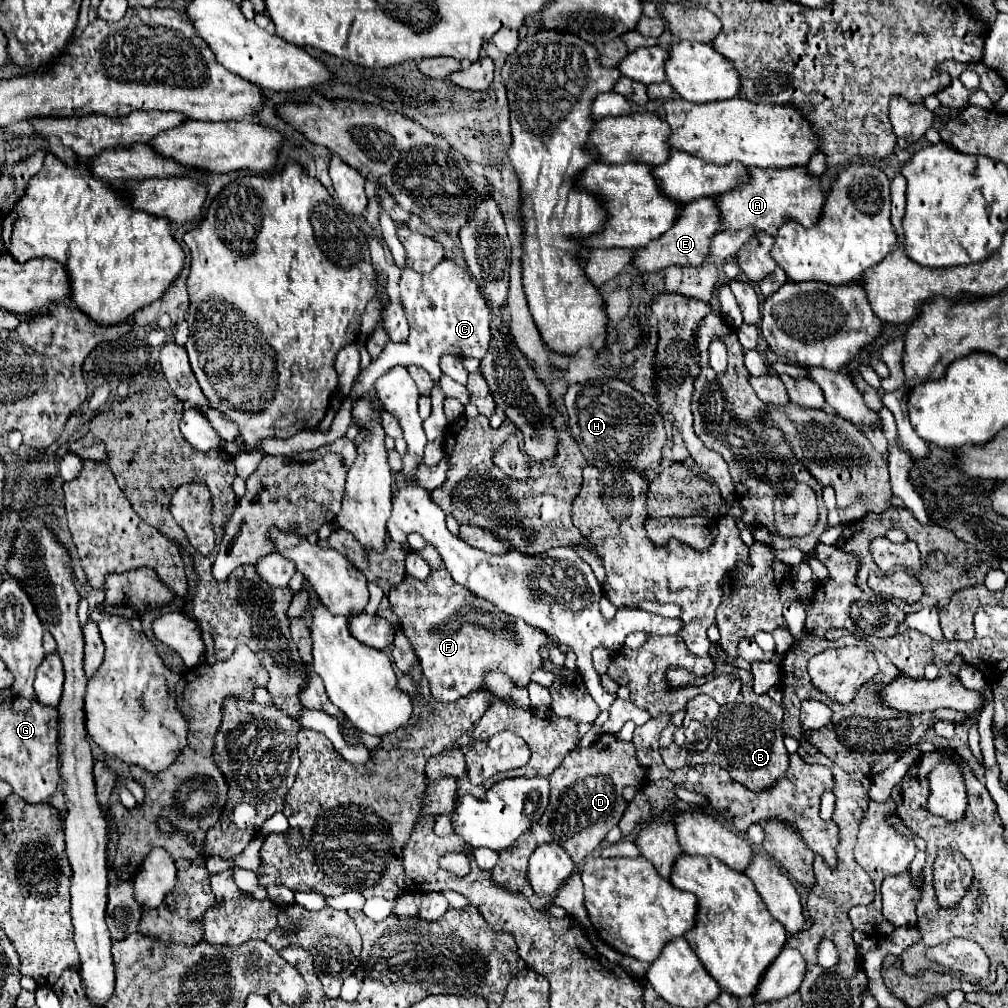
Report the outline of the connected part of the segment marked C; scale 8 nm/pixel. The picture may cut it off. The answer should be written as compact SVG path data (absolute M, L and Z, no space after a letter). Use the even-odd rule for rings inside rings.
M442 260L432 272L422 274L416 272L412 268L404 268L402 270L402 278L400 278L400 304L404 306L408 324L410 324L410 336L408 342L402 346L398 346L398 350L382 350L382 354L378 356L378 360L374 360L370 366L366 366L348 398L358 400L362 396L368 396L374 392L374 382L378 380L378 376L390 372L394 366L410 366L410 364L418 364L424 370L428 370L428 374L434 380L434 388L432 388L432 414L430 418L424 420L424 432L426 438L432 442L436 438L442 438L446 434L446 426L448 420L442 412L442 404L446 394L442 392L442 388L438 386L440 382L440 358L444 354L454 354L454 356L472 356L482 360L486 356L486 352L490 350L490 342L492 342L492 308L490 302L484 298L484 294L480 292L480 288L472 282L472 278L468 276L466 270L462 270L460 266L456 266L452 260Z

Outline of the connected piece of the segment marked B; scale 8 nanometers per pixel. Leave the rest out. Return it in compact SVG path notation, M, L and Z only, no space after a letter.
M742 684L736 702L720 708L710 748L706 752L718 754L716 760L722 768L726 768L730 774L738 774L738 782L752 792L760 792L774 784L774 780L788 768L788 754L782 740L782 716L782 708L776 706L768 694L760 696L752 690L752 684Z

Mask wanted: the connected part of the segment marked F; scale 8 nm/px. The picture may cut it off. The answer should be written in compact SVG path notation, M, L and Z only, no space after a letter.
M446 568L434 570L424 582L406 576L390 590L388 600L430 682L432 698L438 702L456 702L474 690L486 690L484 674L492 670L500 670L520 688L528 686L530 674L540 668L538 648L542 644L554 644L542 630L522 620L480 620L478 610L498 608L466 590L466 586L456 584L446 574Z

